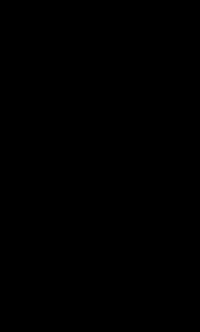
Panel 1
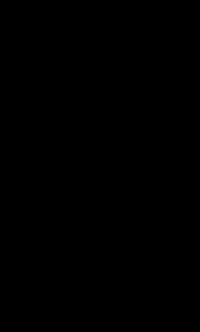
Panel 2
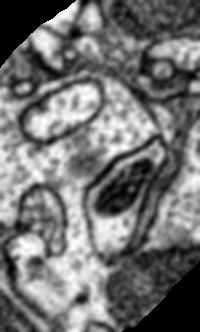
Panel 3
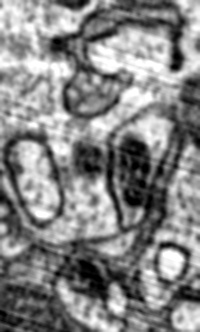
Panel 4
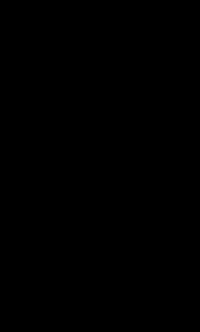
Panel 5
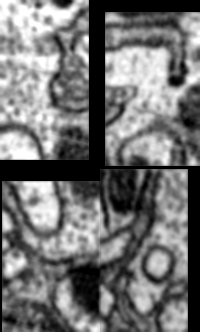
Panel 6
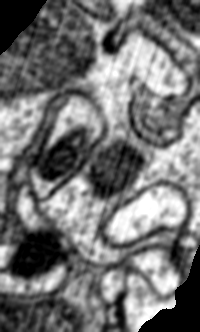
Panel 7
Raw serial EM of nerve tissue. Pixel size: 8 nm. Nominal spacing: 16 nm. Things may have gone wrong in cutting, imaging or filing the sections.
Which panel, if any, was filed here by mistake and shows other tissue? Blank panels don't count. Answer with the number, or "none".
none

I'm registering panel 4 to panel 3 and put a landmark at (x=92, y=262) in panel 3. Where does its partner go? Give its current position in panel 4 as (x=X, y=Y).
(x=161, y=92)

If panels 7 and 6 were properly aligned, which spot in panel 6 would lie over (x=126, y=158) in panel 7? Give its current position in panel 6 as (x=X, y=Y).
(x=74, y=136)

